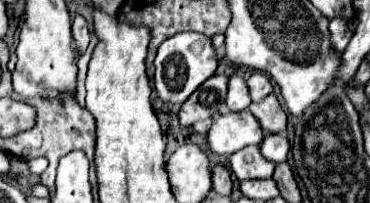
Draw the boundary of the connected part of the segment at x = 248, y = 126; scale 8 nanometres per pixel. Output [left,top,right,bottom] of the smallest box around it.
[207,109,265,157]

